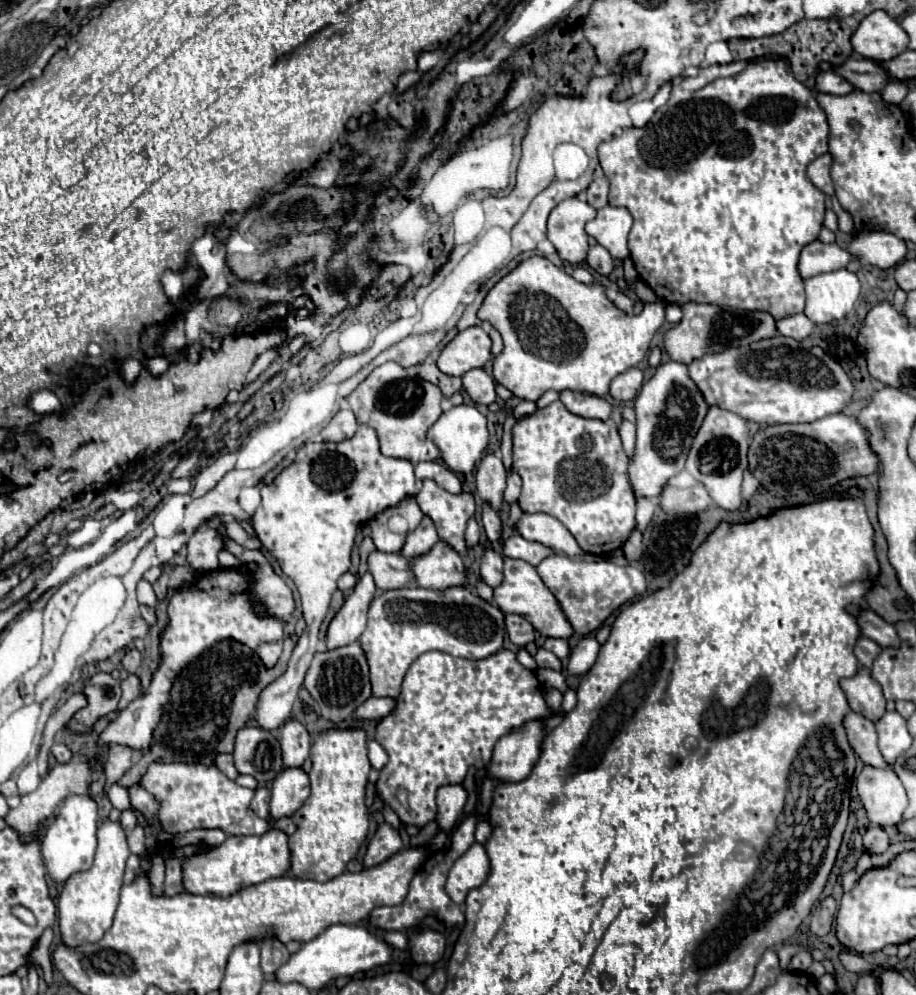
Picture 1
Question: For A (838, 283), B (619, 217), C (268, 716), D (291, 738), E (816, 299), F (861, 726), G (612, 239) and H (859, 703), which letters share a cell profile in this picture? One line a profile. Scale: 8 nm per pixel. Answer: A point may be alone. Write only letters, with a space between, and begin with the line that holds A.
A E
B G
C
D
F
H

